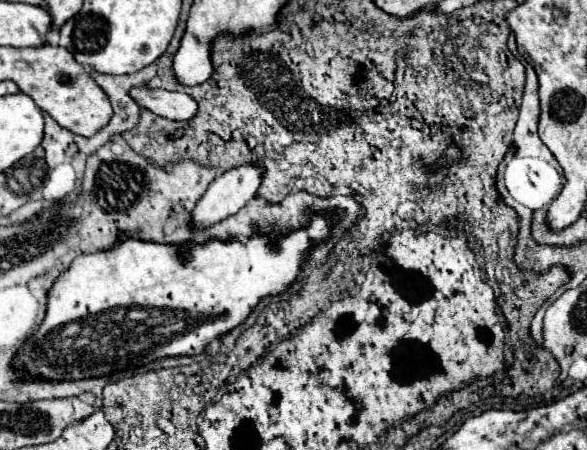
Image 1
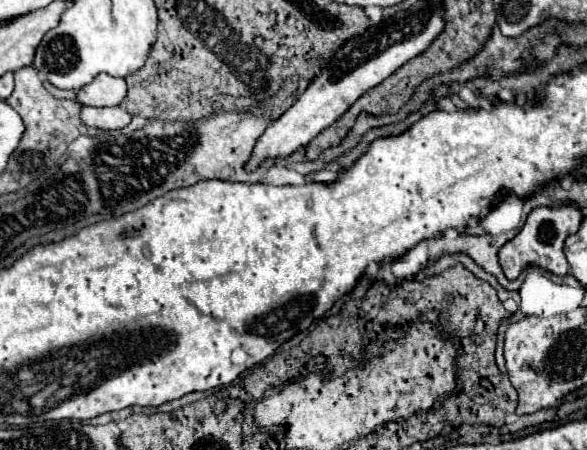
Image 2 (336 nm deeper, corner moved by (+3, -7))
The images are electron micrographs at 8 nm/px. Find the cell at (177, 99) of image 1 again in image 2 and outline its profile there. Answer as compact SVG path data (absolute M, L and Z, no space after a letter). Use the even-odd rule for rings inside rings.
M97 75L97 79L77 91L81 105L93 107L115 107L127 97L127 81L111 75Z

